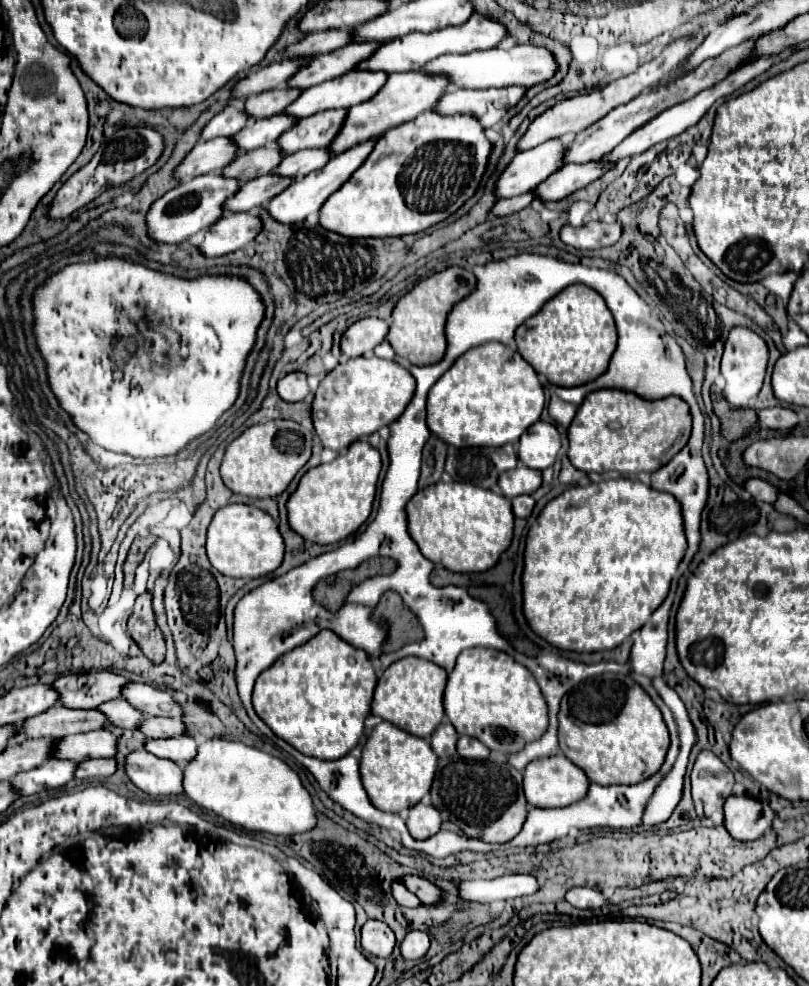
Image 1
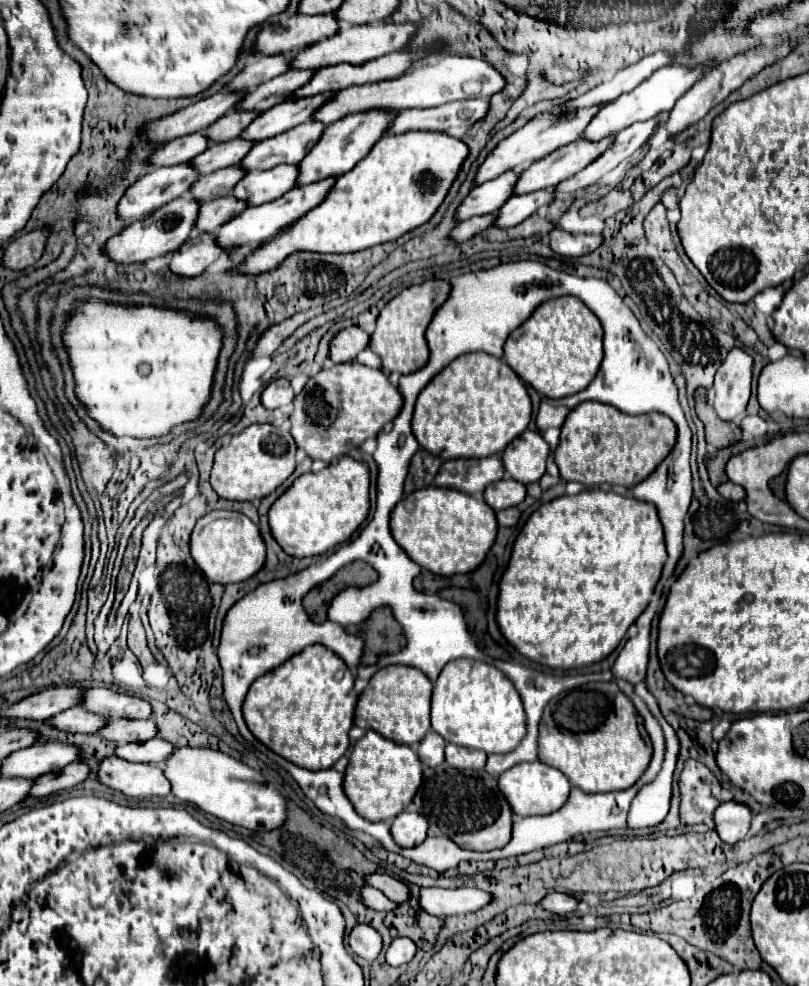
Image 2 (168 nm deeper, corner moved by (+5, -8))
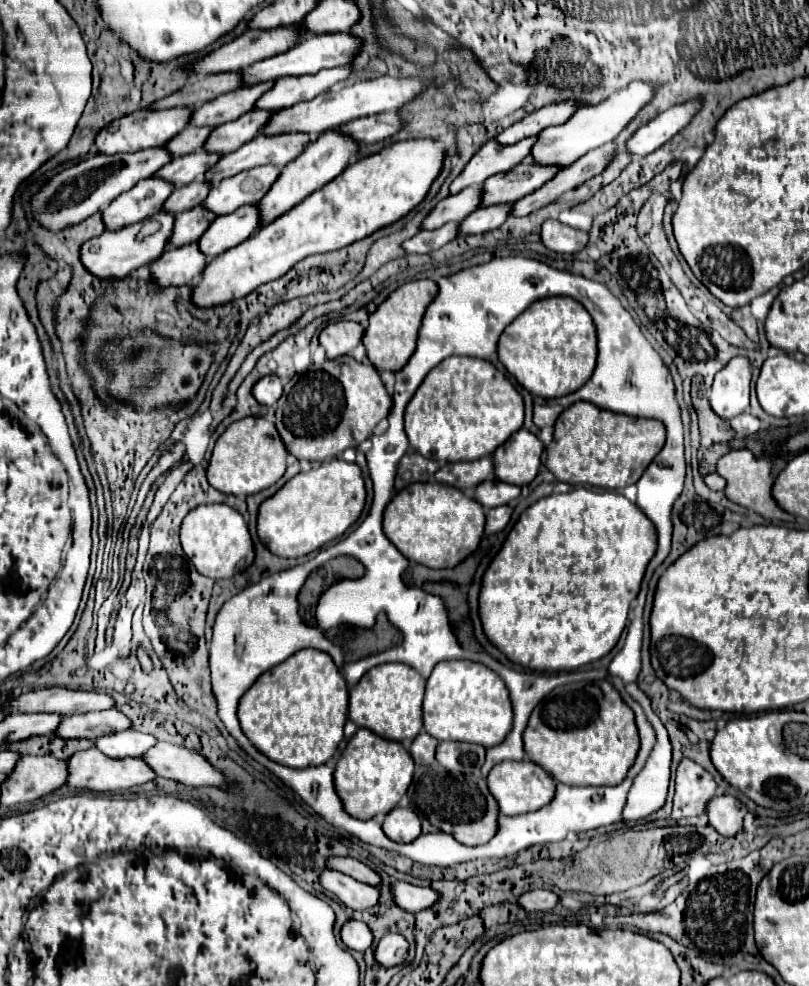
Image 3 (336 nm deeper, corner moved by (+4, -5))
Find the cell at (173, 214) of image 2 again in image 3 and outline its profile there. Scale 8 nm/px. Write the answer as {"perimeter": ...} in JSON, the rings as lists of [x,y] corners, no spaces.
{"perimeter":[[[158,212],[156,216],[152,216],[152,220],[160,222],[160,230],[146,236],[142,242],[136,240],[136,234],[140,232],[142,224],[132,224],[132,226],[126,226],[122,230],[116,230],[116,232],[104,232],[88,242],[82,244],[80,248],[80,262],[84,264],[84,268],[94,274],[96,278],[100,280],[122,280],[126,278],[132,270],[144,266],[144,264],[150,264],[154,262],[166,248],[168,244],[168,238],[172,234],[172,226],[174,226],[174,216],[170,216],[168,212]]]}

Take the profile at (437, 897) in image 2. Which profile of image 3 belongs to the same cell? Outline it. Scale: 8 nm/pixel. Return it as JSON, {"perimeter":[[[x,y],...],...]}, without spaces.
{"perimeter":[[[394,880],[390,884],[390,892],[394,902],[406,910],[406,912],[416,912],[416,910],[424,910],[424,906],[432,906],[432,902],[436,902],[436,892],[432,888],[422,888],[422,886],[414,886],[408,882],[400,882]]]}

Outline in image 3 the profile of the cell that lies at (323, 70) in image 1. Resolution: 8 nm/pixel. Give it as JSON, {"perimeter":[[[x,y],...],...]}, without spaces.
{"perimeter":[[[260,82],[260,86],[246,86],[246,88],[238,88],[238,90],[220,94],[212,102],[206,102],[204,106],[194,108],[190,124],[216,128],[228,120],[234,120],[234,118],[250,112],[256,98],[260,98],[260,94],[264,94],[270,88],[272,88],[272,82]]]}

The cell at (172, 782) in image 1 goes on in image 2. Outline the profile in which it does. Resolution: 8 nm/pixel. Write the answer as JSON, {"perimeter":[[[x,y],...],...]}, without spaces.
{"perimeter":[[[117,755],[103,761],[99,779],[127,797],[165,797],[171,793],[171,785],[159,765],[131,763]]]}

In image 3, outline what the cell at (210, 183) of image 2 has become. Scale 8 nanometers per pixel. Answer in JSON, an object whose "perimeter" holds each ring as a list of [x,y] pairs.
{"perimeter":[[[206,180],[190,182],[188,186],[174,188],[172,194],[168,196],[168,200],[164,202],[162,210],[168,214],[180,214],[184,210],[192,210],[194,206],[202,204],[202,200],[208,196],[208,192],[210,192],[210,184]]]}

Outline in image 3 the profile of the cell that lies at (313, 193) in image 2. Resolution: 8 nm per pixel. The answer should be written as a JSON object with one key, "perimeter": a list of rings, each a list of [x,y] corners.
{"perimeter":[[[240,206],[232,214],[216,216],[212,226],[198,240],[200,252],[206,260],[216,258],[218,254],[244,242],[254,230],[260,228],[260,216],[254,206]]]}

